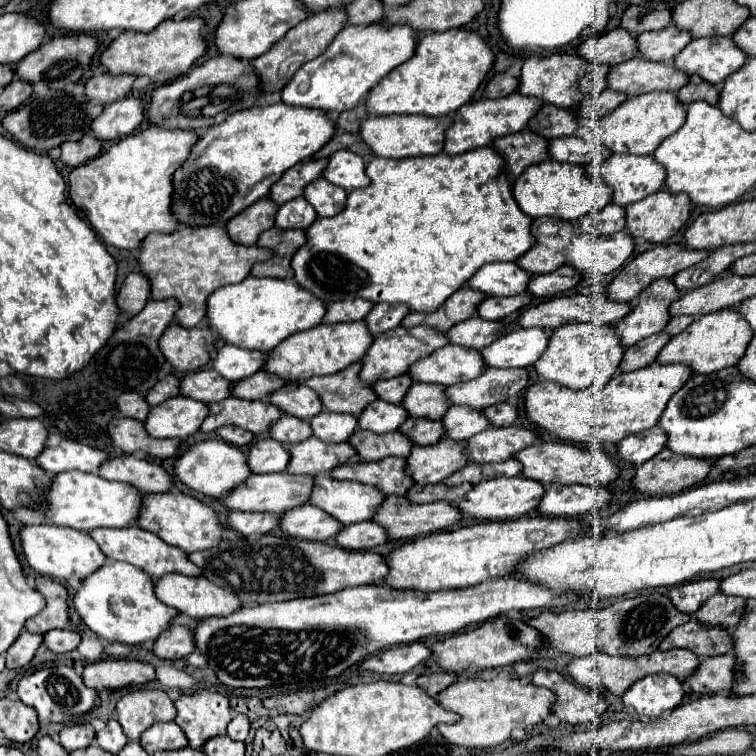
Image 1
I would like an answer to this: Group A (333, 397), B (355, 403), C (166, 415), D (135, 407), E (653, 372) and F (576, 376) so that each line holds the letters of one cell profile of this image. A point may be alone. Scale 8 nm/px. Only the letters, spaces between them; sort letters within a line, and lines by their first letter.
A B
C
D
E
F

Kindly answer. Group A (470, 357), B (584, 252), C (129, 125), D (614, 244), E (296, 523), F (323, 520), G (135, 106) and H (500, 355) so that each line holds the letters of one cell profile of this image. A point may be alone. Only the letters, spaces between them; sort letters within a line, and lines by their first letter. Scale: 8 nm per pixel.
A
B D
C G
E F
H

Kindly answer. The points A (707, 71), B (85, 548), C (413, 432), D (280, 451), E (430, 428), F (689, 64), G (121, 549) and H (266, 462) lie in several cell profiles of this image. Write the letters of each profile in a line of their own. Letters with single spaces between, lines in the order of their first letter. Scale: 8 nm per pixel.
A F
B
C E
D H
G

